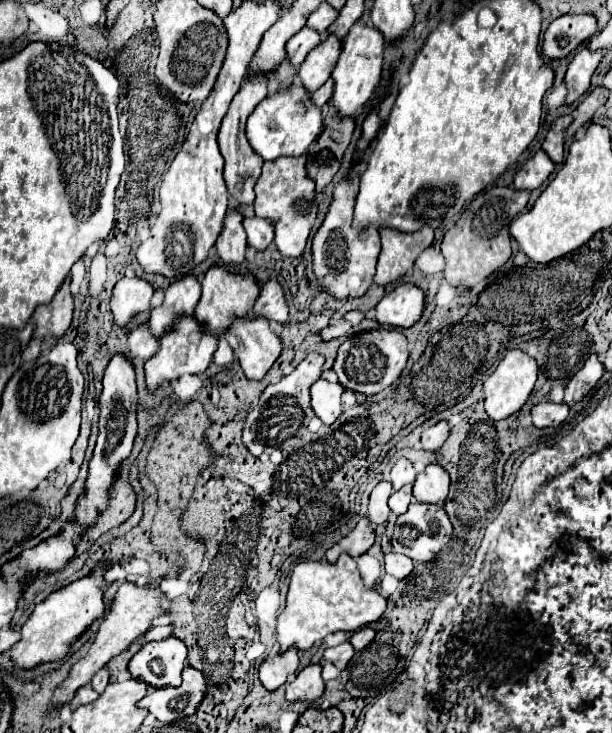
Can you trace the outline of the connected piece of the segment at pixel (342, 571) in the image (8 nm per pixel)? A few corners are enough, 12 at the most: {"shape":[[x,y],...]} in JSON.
{"shape":[[355,560],[295,566],[281,650],[377,622],[387,600]]}

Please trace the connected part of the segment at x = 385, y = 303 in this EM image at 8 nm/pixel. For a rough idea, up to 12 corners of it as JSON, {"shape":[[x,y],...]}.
{"shape":[[401,284],[377,302],[381,326],[409,328],[421,318],[425,296]]}

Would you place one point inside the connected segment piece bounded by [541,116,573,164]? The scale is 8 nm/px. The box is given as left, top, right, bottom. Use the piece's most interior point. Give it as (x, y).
(553, 144)

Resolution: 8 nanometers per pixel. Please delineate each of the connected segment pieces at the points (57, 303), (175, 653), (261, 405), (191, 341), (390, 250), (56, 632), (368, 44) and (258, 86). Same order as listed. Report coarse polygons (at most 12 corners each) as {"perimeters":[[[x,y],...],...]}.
{"perimeters":[[[69,276],[35,308],[35,338],[63,336],[71,324]],[[147,642],[129,672],[153,688],[179,686],[187,646]],[[325,358],[271,384],[243,424],[253,456],[279,450],[315,416],[309,386]],[[177,316],[145,360],[149,390],[205,372],[219,336]],[[381,228],[373,278],[387,286],[413,268],[433,242],[431,228]],[[105,566],[39,602],[11,648],[21,668],[61,660],[103,616]],[[353,24],[331,74],[341,118],[375,96],[385,38]],[[267,76],[245,80],[219,130],[229,196],[253,204],[263,160],[245,122],[267,96]]]}

